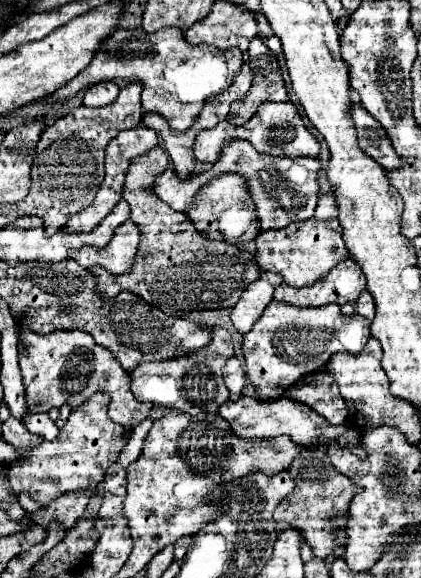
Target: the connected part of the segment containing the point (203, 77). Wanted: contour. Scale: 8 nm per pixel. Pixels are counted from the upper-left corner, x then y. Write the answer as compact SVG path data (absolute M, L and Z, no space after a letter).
M119 28L105 42L101 42L101 48L93 56L91 64L67 86L57 90L53 98L65 100L83 88L113 78L141 80L143 82L141 96L145 101L141 104L145 112L149 114L155 112L169 122L169 128L173 128L175 132L185 132L197 120L197 114L201 112L205 100L225 92L231 86L233 78L239 74L241 64L243 58L239 48L219 50L209 44L193 46L185 40L185 34L179 28L165 28L151 34L141 28L137 30Z

